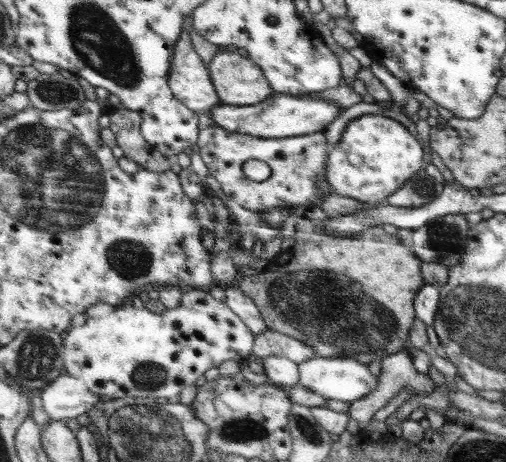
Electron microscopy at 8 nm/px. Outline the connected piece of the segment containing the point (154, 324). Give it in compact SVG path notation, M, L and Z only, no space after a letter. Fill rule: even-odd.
M185 288L177 307L174 309L167 309L166 311L163 311L163 313L152 313L145 308L137 309L134 305L131 305L131 303L125 303L122 306L108 306L105 304L107 303L103 303L103 305L95 305L95 309L87 309L87 320L85 321L85 324L68 331L68 333L65 334L64 339L66 348L64 361L68 374L83 381L87 385L87 388L97 392L97 394L102 396L105 400L115 398L121 399L127 396L134 397L138 401L148 398L156 399L158 397L167 397L167 399L171 399L171 397L179 395L181 389L183 389L185 385L195 383L195 381L197 381L205 371L209 371L211 367L217 368L219 365L230 360L243 363L243 361L247 362L249 358L252 358L251 353L253 352L256 336L247 328L247 325L244 325L243 321L235 315L229 307L227 307L225 303L217 301L217 299L214 299L211 296L209 291L201 288Z

